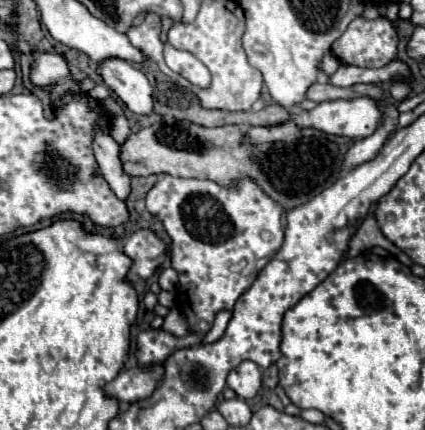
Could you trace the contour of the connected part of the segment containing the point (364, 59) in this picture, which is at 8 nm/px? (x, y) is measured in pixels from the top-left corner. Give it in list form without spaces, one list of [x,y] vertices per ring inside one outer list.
[[[357,17],[333,43],[331,53],[341,63],[363,69],[379,69],[397,55],[397,43],[397,31],[387,19]]]

